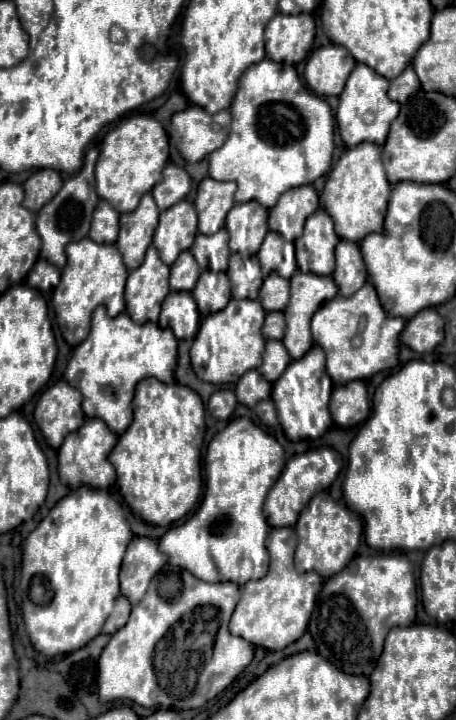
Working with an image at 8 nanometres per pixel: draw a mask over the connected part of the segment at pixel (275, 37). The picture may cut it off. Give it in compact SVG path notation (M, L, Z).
M277 14L265 28L267 58L285 64L301 62L315 38L315 22L311 14Z

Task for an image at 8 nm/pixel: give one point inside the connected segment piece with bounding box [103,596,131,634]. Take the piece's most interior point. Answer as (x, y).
(120, 615)

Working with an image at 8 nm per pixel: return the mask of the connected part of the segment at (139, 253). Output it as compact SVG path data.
M145 194L141 198L137 210L121 214L121 232L117 248L129 270L139 268L139 264L143 262L143 256L153 240L157 220L159 220L159 208L151 194Z

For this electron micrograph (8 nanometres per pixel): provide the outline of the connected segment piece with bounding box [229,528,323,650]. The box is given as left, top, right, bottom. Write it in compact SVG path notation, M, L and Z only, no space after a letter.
M273 528L267 536L267 552L271 556L269 574L243 586L241 600L231 618L231 634L243 636L255 646L267 650L285 650L307 630L307 622L315 609L323 578L317 572L299 574L294 566L297 536L293 528Z

